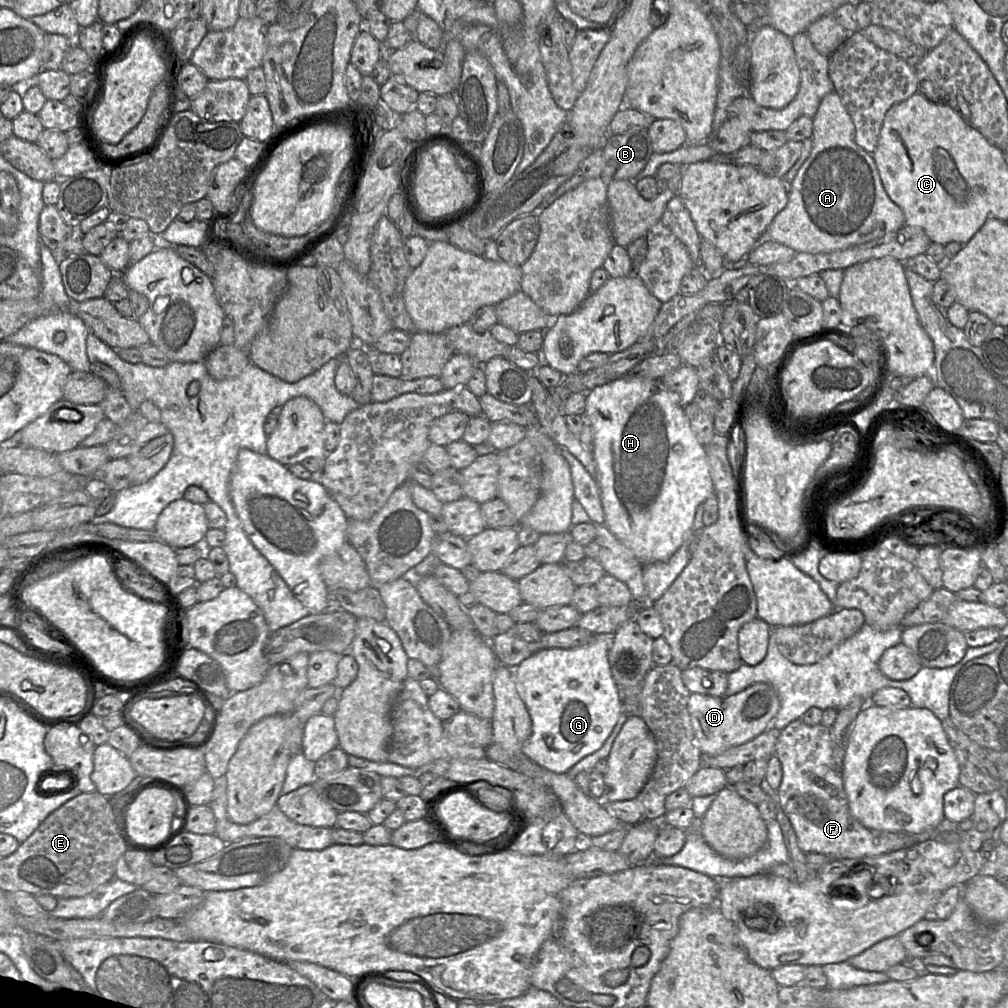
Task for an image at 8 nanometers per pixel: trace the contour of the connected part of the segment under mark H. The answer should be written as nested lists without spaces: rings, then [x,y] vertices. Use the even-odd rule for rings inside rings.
[[[626,374],[615,381],[597,386],[587,392],[586,410],[583,415],[593,431],[595,438],[595,448],[593,451],[597,465],[596,481],[599,486],[600,498],[605,515],[605,525],[609,531],[629,548],[635,557],[642,563],[648,564],[668,560],[685,541],[685,534],[691,529],[697,506],[704,503],[714,494],[714,486],[711,479],[709,465],[705,448],[697,440],[691,429],[689,420],[684,412],[680,396],[675,391],[666,388],[660,379],[648,379],[631,374]]]

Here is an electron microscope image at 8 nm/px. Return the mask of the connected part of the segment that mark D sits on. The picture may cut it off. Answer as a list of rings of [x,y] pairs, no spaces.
[[[755,683],[729,697],[713,697],[691,693],[687,710],[694,731],[695,743],[703,755],[714,756],[728,748],[744,744],[764,731],[780,709],[780,698],[768,683]]]

